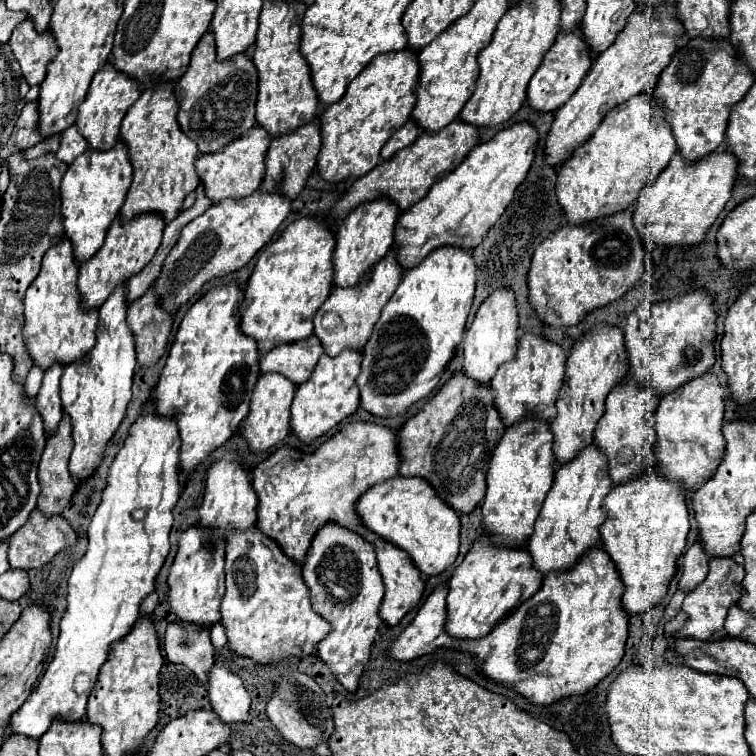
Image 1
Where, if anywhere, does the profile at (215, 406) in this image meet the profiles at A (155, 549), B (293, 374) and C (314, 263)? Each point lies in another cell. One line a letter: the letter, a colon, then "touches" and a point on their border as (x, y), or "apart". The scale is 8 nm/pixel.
A: touches (177, 428)
B: touches (258, 363)
C: touches (241, 321)

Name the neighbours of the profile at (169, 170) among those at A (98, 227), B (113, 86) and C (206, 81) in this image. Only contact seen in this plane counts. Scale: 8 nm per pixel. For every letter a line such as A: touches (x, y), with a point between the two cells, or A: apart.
A: touches (132, 171)
B: touches (126, 112)
C: touches (179, 123)

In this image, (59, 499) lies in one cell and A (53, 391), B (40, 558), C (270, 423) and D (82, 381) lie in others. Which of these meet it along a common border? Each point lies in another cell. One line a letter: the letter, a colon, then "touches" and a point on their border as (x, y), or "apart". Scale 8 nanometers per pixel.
A: touches (57, 424)
B: touches (46, 514)
C: apart
D: touches (73, 445)

